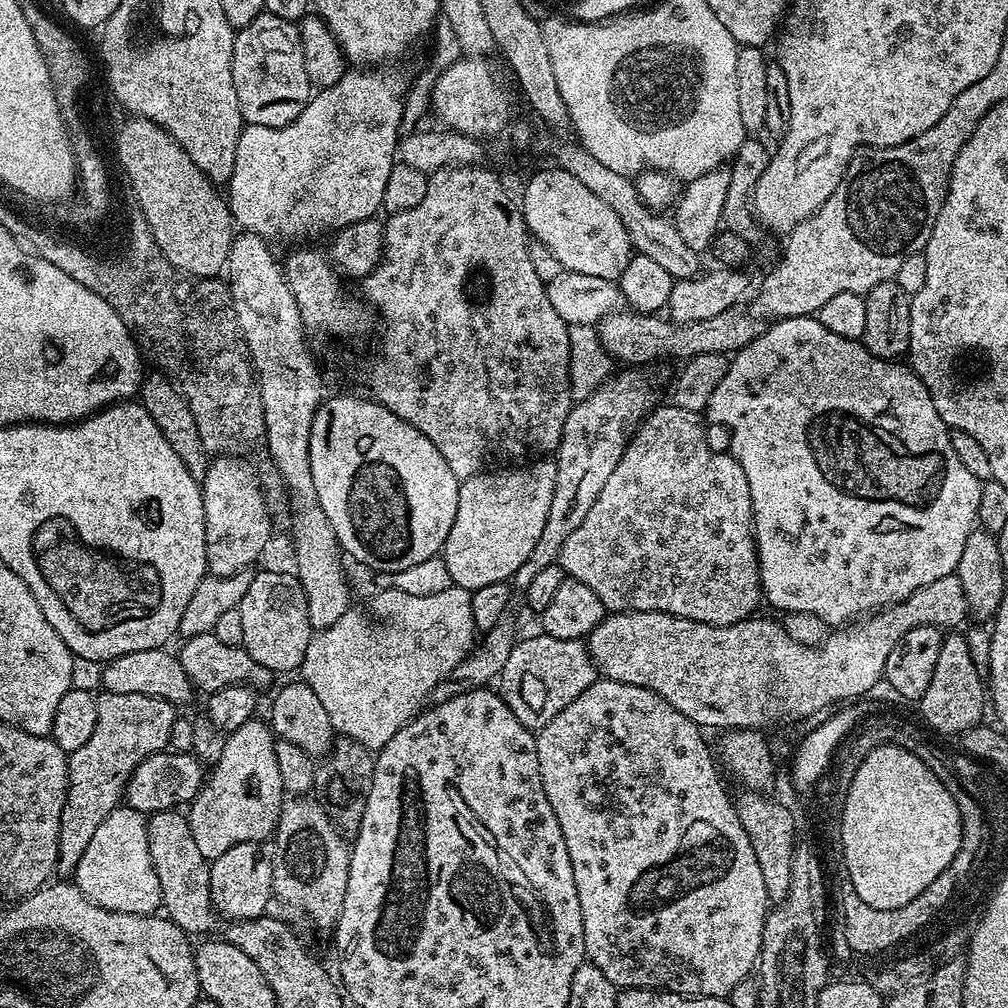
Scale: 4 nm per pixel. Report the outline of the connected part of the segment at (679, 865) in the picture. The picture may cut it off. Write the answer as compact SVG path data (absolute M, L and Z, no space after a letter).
M603 678L596 679L562 714L554 714L550 722L546 722L544 728L535 733L536 753L538 754L538 766L542 774L542 786L546 790L546 798L550 798L550 806L554 810L554 818L558 818L558 826L562 826L562 838L566 838L566 850L570 854L570 866L574 866L574 886L578 886L578 906L582 906L582 926L584 927L584 955L618 990L626 988L659 988L666 992L677 992L679 996L722 996L727 997L738 982L749 979L753 975L760 959L760 947L762 946L762 930L764 921L767 920L770 911L770 901L766 894L766 881L762 878L762 869L758 866L758 858L754 858L754 846L750 846L750 838L746 838L746 830L742 830L742 822L738 822L736 805L733 797L728 797L728 792L724 789L724 784L720 781L722 777L721 769L714 759L714 752L708 749L708 744L704 741L705 733L699 724L694 723L686 714L674 710L666 698L654 694L654 690L646 690L642 686L630 686L626 682L614 682Z

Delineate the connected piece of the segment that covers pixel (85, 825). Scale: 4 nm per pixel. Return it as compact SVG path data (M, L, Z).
M101 691L96 696L98 722L94 734L79 750L68 753L68 793L62 810L58 834L58 862L55 875L68 878L75 873L78 862L98 826L115 808L121 807L130 782L130 774L150 754L169 747L168 739L176 728L177 709L169 700L146 694L114 694Z

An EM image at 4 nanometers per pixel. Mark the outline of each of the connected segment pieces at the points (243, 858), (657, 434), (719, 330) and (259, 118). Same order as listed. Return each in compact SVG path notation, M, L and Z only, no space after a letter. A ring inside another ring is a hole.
M242 842L238 846L230 846L222 858L211 861L210 864L210 898L212 907L216 909L217 917L224 920L249 920L265 915L269 911L268 903L273 903L274 893L272 890L272 857L267 851L264 852L259 843L251 844Z
M668 402L666 406L657 406L640 422L635 434L629 440L618 466L614 466L614 474L606 478L606 486L602 486L602 494L594 498L594 506L590 506L590 514L582 521L582 526L562 542L560 569L565 577L582 582L598 594L609 613L613 612L665 612L671 616L690 618L694 622L713 624L714 626L730 626L739 620L749 619L752 612L762 604L760 590L760 561L756 559L756 537L752 527L752 503L750 502L750 482L746 482L746 474L742 466L727 451L715 452L708 445L708 436L704 433L705 421L690 410L682 410L678 405Z
M743 307L727 308L709 320L699 320L689 324L677 324L671 318L660 314L645 314L635 310L617 310L606 314L599 324L595 325L598 338L602 346L612 357L613 361L624 366L652 366L655 360L662 360L666 356L673 356L677 362L683 362L698 354L723 352L735 354L745 348L754 338L764 333L766 324L759 315L751 316L743 312Z
M261 14L254 18L254 22L239 29L234 42L232 69L234 70L234 90L238 90L240 113L249 124L282 128L294 122L302 114L303 108L308 105L308 101L314 95L310 78L306 78L306 66L302 63L300 29L291 20Z

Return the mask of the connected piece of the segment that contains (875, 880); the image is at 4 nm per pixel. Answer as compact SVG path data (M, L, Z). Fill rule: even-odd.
M882 744L866 754L854 774L841 811L840 832L838 848L844 851L842 859L858 898L862 898L866 906L874 906L874 910L894 910L914 902L938 874L951 869L962 846L963 820L954 798L915 751Z

